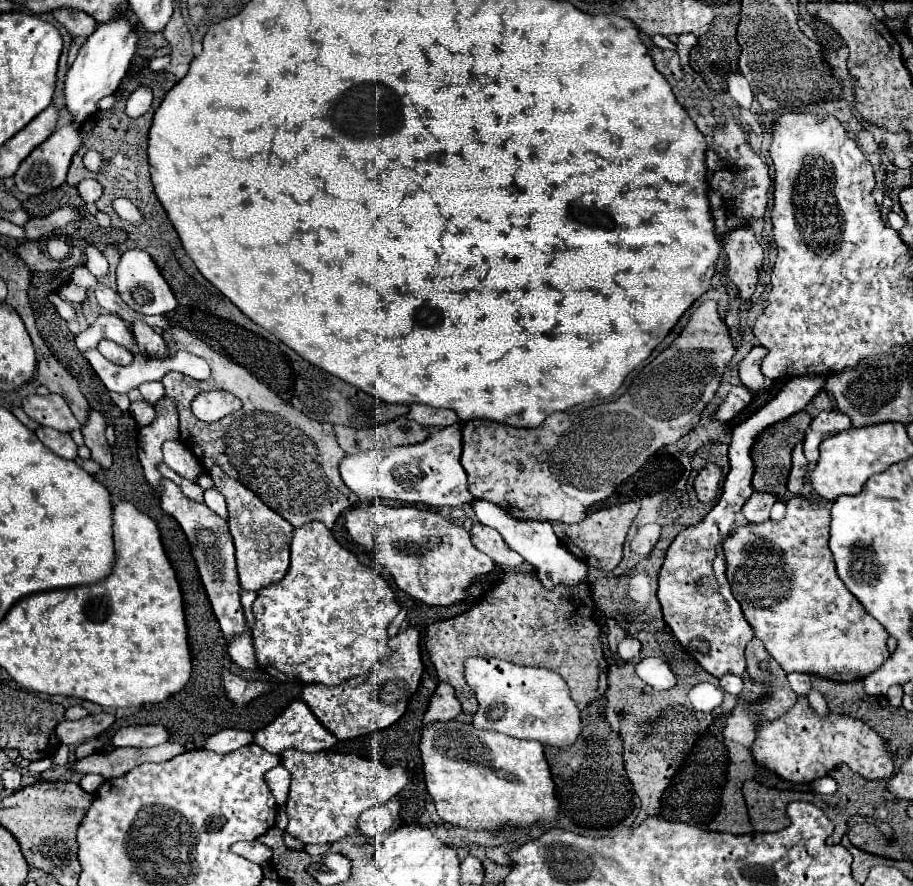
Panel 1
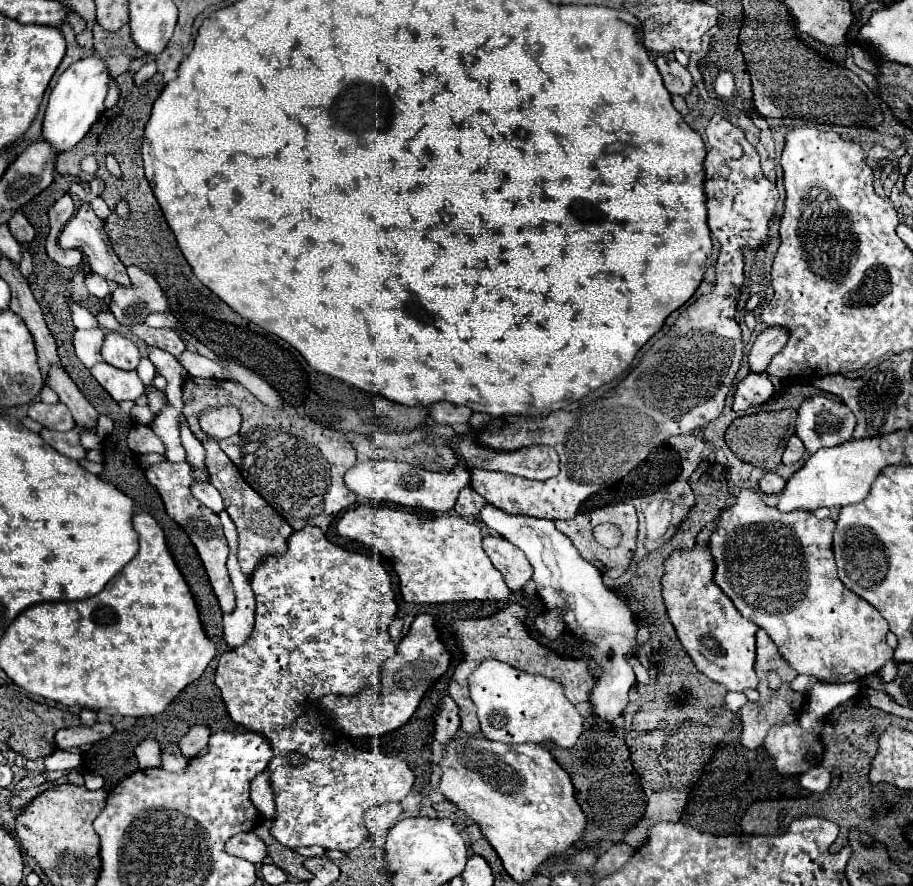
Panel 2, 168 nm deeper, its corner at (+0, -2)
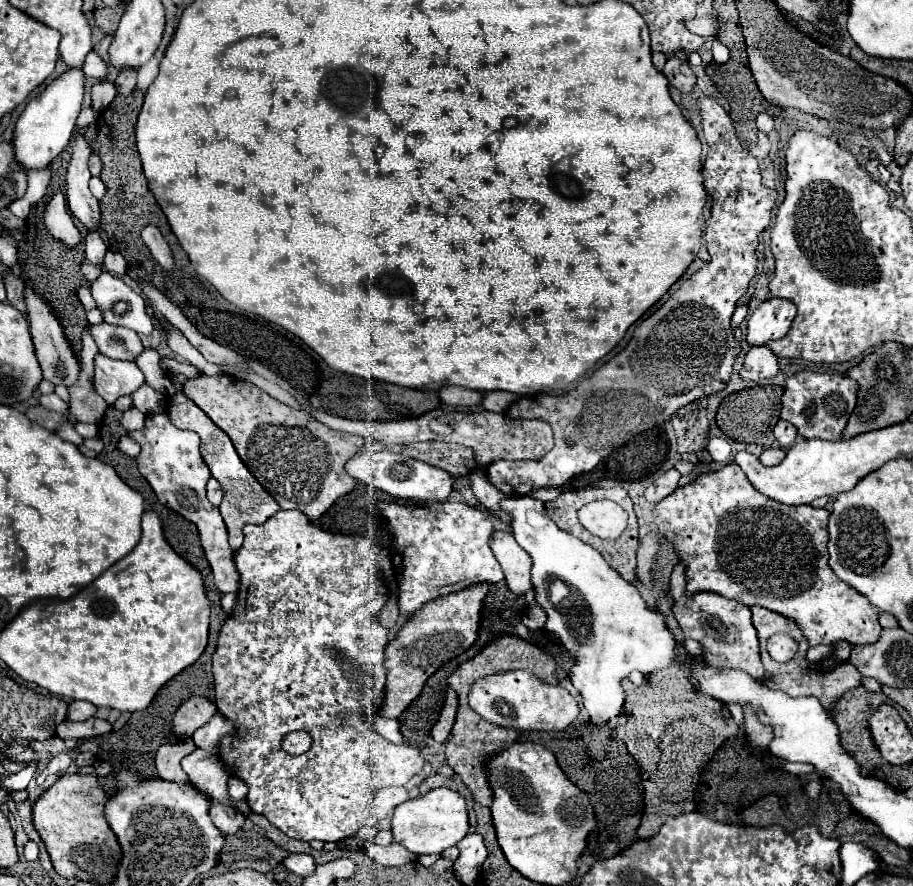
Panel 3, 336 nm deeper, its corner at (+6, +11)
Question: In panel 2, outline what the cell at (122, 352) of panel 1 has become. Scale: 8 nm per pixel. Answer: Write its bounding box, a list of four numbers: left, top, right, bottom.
[101,333,139,369]

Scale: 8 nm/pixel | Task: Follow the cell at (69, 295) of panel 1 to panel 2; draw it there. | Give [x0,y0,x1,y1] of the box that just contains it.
[85,273,109,299]

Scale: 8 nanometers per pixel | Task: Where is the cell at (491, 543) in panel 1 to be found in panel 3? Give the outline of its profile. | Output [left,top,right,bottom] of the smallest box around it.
[491,532,533,596]

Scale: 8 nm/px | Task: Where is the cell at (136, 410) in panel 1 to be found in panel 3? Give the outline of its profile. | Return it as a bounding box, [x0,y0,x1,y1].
[133,384,167,414]

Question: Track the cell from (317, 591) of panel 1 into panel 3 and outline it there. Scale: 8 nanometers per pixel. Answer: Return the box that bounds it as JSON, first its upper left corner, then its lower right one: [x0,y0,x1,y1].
[213,510,425,842]

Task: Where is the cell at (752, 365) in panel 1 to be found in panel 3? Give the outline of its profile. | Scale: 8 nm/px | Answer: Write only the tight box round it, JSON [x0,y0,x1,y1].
[747,298,797,346]

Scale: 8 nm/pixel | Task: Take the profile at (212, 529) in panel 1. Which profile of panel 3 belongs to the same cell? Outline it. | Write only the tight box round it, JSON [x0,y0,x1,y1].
[129,412,239,594]

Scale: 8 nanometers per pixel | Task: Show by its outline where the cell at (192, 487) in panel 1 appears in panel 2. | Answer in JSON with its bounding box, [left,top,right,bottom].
[191,485,223,513]

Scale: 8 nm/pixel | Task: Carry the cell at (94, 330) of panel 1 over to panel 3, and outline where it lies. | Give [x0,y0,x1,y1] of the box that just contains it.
[69,330,107,424]

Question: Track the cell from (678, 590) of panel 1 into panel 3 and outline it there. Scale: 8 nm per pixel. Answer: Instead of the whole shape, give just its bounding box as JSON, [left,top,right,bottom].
[669,564,765,678]

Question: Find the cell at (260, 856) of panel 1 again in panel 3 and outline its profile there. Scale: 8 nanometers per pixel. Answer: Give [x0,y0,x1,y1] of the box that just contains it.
[209,800,245,834]

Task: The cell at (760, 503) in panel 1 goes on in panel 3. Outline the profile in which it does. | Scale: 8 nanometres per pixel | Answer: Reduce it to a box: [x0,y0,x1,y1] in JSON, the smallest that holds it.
[759,446,785,466]

